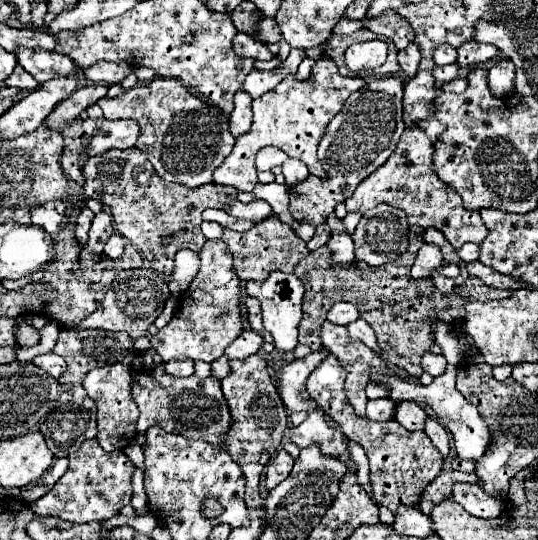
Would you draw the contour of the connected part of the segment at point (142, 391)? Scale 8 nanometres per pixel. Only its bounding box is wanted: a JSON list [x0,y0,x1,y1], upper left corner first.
[131,349,229,447]

